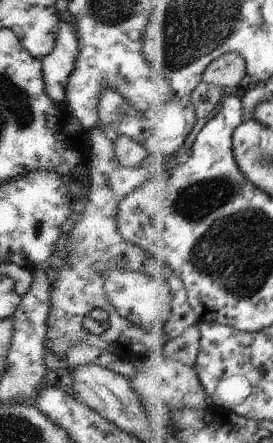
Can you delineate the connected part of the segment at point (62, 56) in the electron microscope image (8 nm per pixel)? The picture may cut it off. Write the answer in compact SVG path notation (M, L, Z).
M60 19L54 50L41 60L47 97L57 104L66 101L66 86L79 52L77 35L72 25Z

